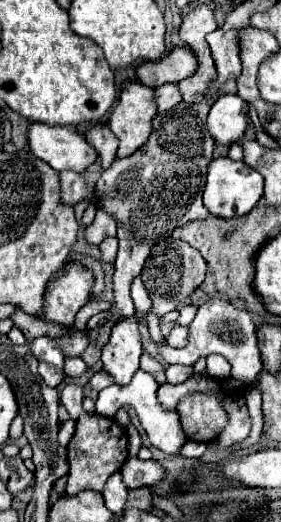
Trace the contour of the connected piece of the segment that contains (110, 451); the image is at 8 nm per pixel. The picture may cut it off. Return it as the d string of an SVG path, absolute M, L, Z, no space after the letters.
M67 384L65 390L61 392L61 402L67 408L69 416L75 420L75 436L67 446L69 452L69 480L67 480L67 494L75 496L77 492L85 490L85 488L93 488L93 490L101 490L103 484L107 482L107 478L115 472L119 472L119 468L123 466L129 454L127 450L127 432L113 420L113 418L105 418L99 414L89 414L83 410L81 402L83 402L83 386L75 386L75 384Z

